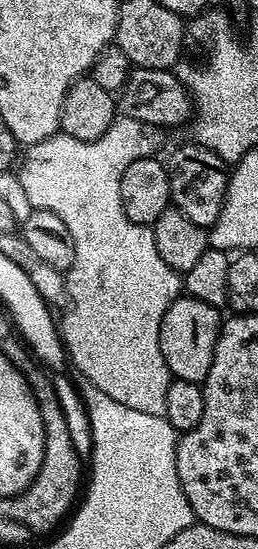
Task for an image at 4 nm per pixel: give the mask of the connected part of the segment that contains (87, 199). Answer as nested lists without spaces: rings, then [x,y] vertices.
[[[124,117],[114,118],[113,124],[107,129],[107,133],[103,133],[103,137],[99,137],[95,141],[79,141],[70,135],[58,133],[49,139],[44,139],[41,143],[32,144],[26,150],[29,151],[26,155],[24,152],[23,162],[20,164],[20,167],[22,167],[21,169],[19,167],[19,176],[31,207],[39,211],[55,213],[59,217],[59,221],[63,221],[63,225],[67,225],[67,233],[73,242],[73,265],[65,275],[65,293],[69,312],[62,319],[59,319],[61,342],[64,343],[72,366],[74,363],[81,370],[80,374],[84,378],[88,379],[90,383],[94,383],[99,389],[103,389],[103,393],[107,393],[107,397],[115,397],[115,401],[119,401],[119,405],[127,405],[127,409],[139,409],[139,413],[164,415],[165,406],[167,405],[167,389],[171,382],[171,376],[169,367],[163,361],[163,353],[159,345],[159,329],[167,309],[182,294],[183,279],[178,272],[171,269],[171,265],[167,265],[167,261],[163,261],[163,257],[159,257],[159,249],[155,249],[152,226],[132,223],[123,213],[123,205],[119,197],[119,181],[123,177],[127,165],[131,165],[131,161],[148,159],[156,152],[153,151],[157,147],[156,141],[153,140],[153,135],[154,132],[146,127],[144,123]]]

